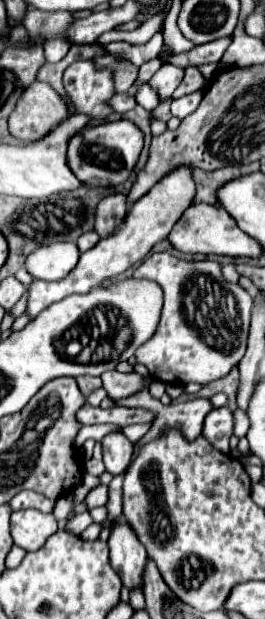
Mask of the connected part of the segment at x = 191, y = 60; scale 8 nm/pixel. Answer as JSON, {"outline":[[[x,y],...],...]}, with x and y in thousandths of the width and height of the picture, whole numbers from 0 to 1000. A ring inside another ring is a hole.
{"outline":[[[826,61],[789,71],[736,74],[721,84],[706,84],[706,103],[758,107],[758,103],[789,103],[789,100],[834,100],[842,84],[857,81],[864,71],[872,71],[872,61]]]}

